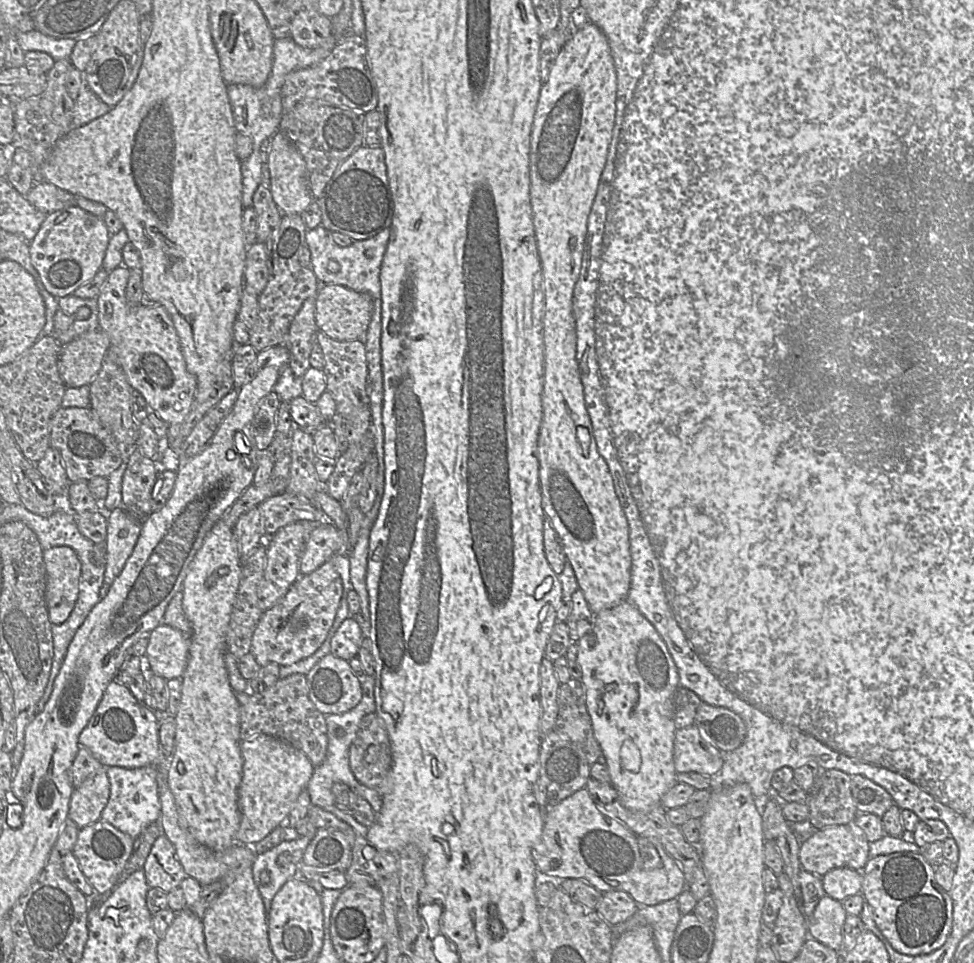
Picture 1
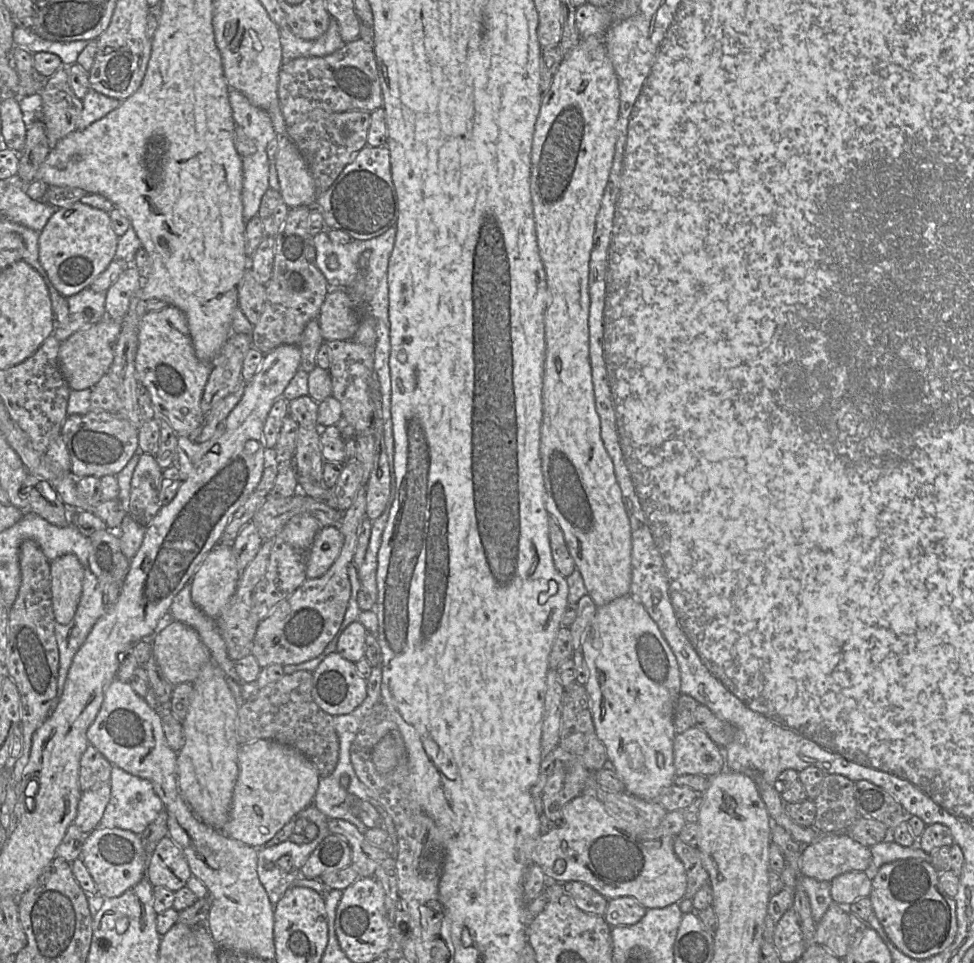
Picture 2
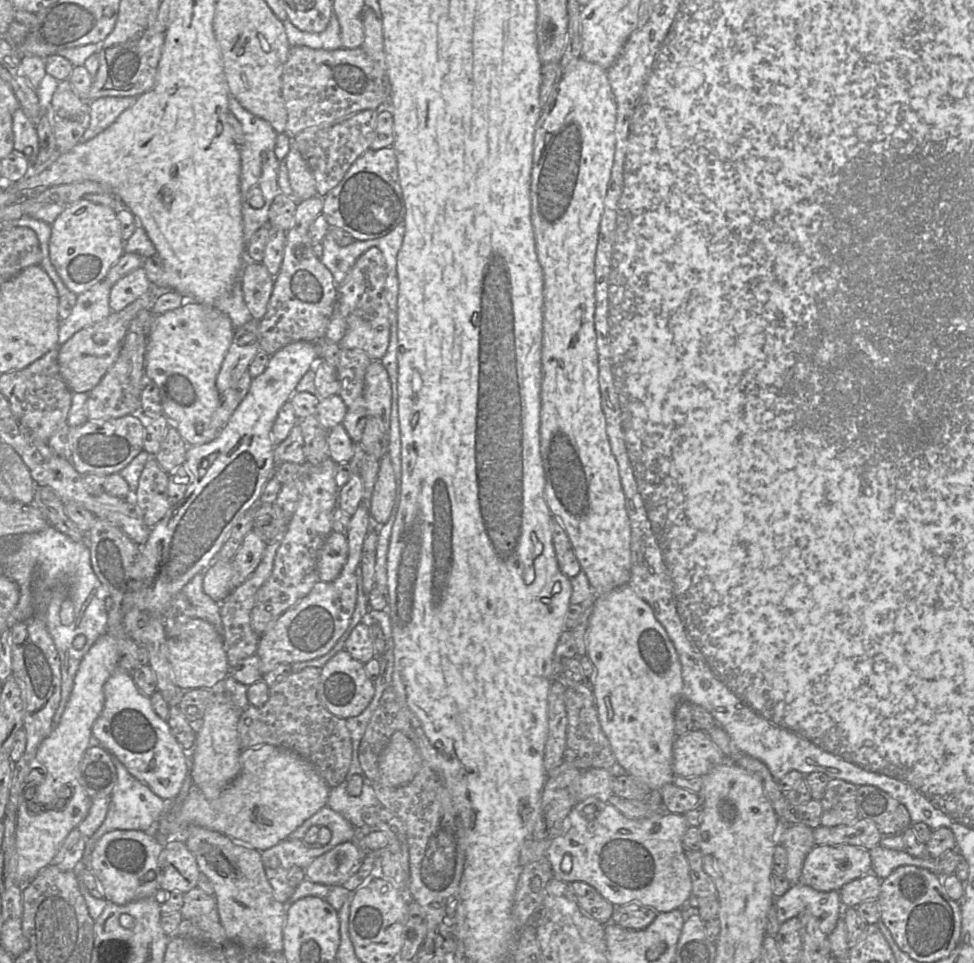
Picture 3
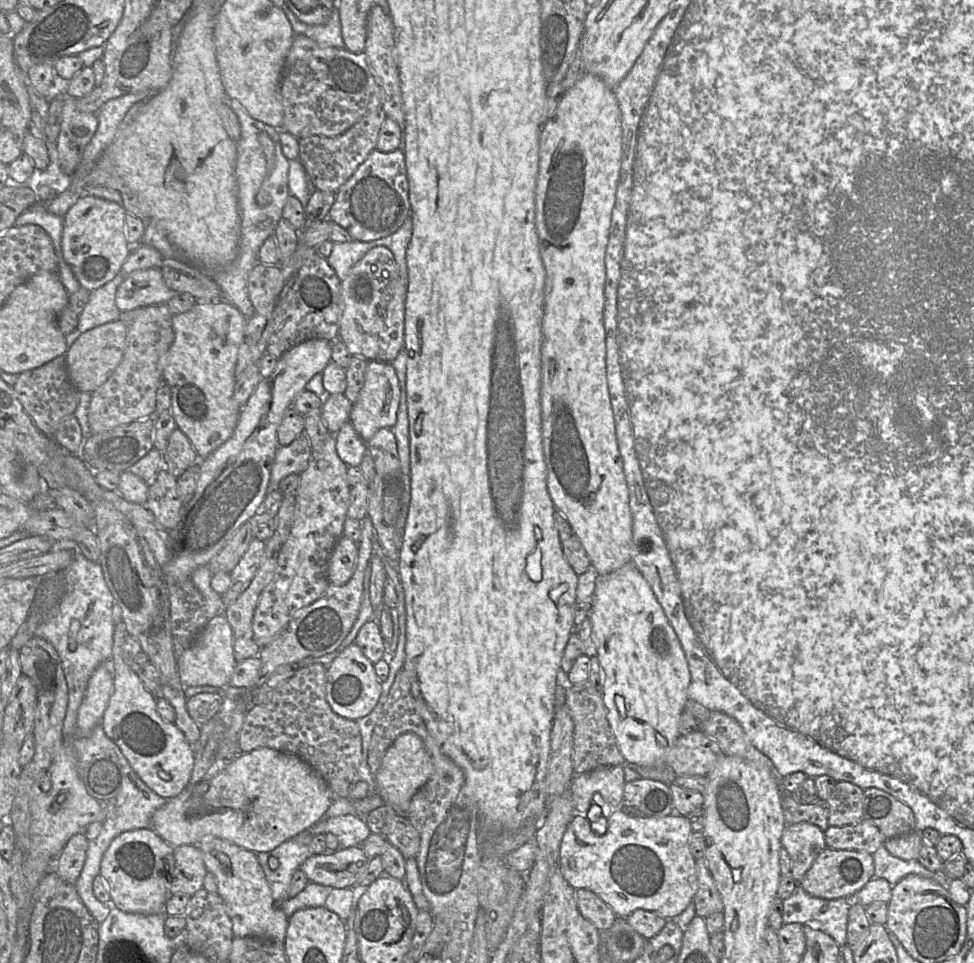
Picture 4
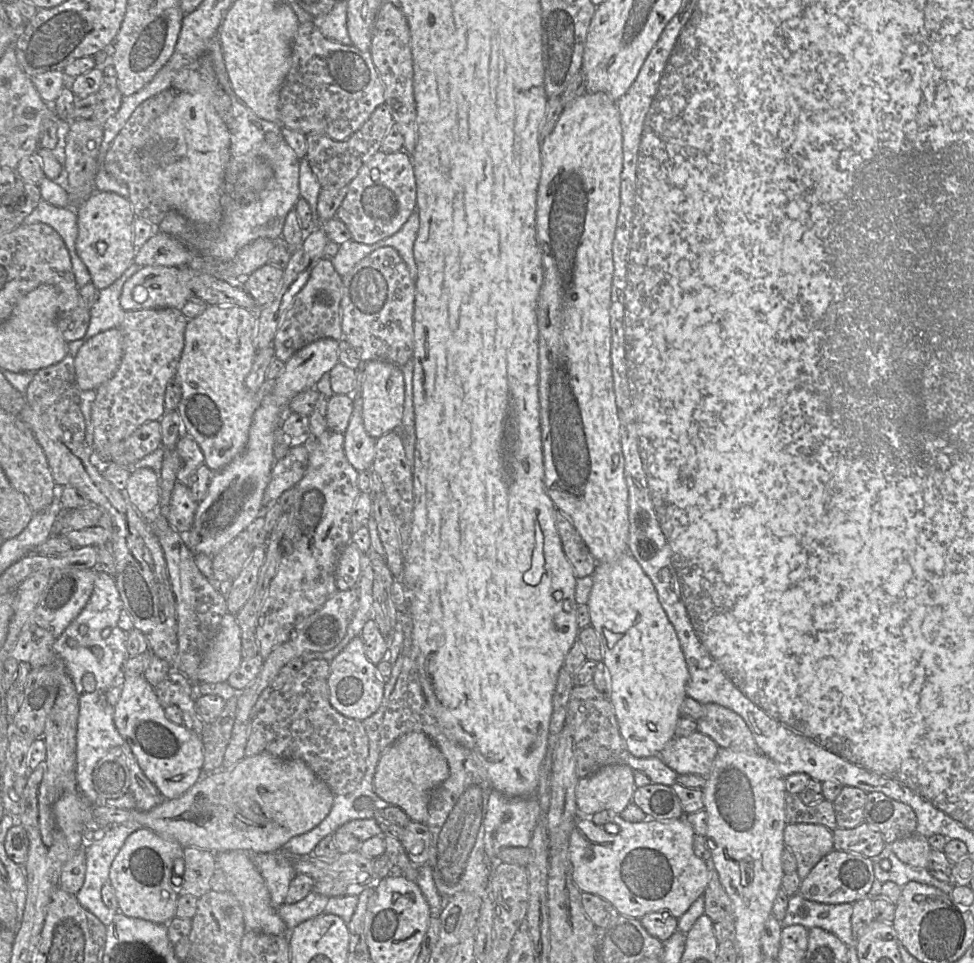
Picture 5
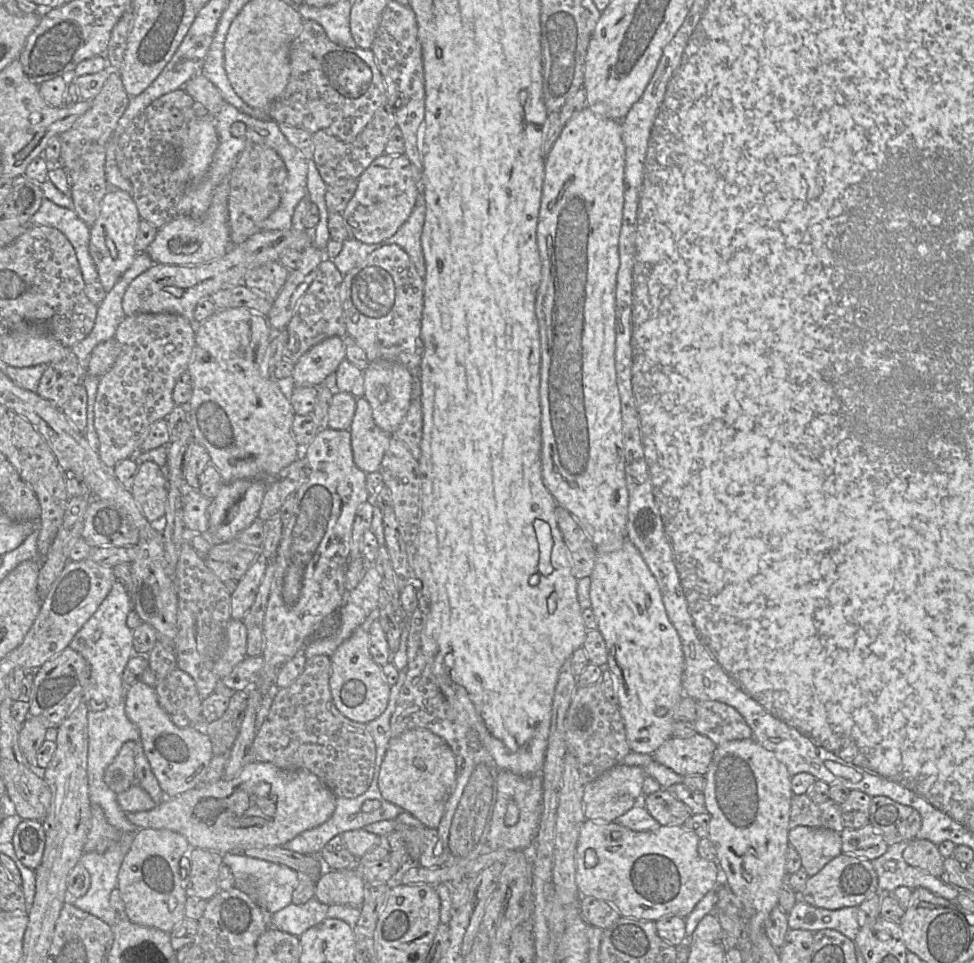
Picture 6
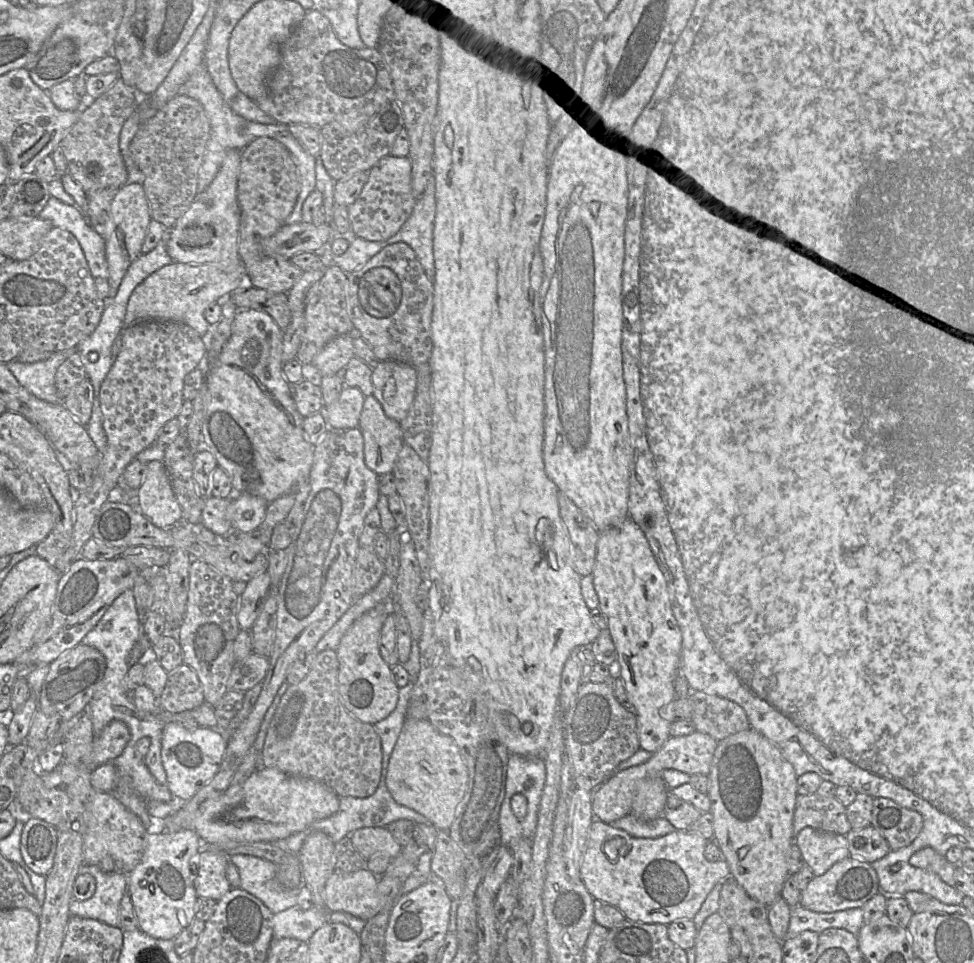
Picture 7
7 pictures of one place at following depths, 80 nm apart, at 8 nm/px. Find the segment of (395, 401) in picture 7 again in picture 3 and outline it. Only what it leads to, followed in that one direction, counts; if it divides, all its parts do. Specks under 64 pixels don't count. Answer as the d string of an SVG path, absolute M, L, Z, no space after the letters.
M372 361L366 369L362 397L348 411L342 426L354 443L359 443L367 419L379 417L390 427L392 389L389 375L380 361Z

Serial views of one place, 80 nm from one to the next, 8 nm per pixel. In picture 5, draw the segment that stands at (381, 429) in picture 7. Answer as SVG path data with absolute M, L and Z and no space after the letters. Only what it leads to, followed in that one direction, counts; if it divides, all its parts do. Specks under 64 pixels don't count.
M361 398L353 400L353 413L344 432L343 449L347 460L357 471L368 471L375 456L376 439L368 435L364 428Z

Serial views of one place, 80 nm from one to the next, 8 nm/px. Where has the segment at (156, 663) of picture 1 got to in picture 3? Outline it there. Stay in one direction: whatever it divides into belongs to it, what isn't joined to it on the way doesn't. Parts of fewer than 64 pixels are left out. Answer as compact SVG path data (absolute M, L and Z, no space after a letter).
M176 615L165 620L169 662L174 682L181 689L213 688L230 675L224 639L204 620Z

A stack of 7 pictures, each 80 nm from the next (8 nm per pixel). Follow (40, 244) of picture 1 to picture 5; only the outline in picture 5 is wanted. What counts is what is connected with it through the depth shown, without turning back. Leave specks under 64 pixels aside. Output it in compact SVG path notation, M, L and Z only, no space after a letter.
M96 191L76 210L76 252L91 275L91 283L102 290L114 283L134 263L133 222L136 215L128 197Z

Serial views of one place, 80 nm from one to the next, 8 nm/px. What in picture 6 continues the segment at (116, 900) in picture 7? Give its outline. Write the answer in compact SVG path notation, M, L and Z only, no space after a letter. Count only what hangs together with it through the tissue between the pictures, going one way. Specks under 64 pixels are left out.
M124 834L118 843L105 852L84 852L80 859L90 874L91 884L87 893L76 899L73 905L111 927L117 923L117 917L110 905L110 894L117 888L118 873L134 835Z

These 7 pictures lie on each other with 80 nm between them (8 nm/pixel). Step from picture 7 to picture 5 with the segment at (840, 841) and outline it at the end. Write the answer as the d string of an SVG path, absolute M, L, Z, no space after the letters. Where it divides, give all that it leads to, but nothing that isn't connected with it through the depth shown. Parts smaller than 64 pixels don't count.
M787 824L784 843L796 857L796 872L802 880L826 854L834 850L833 831L820 824Z

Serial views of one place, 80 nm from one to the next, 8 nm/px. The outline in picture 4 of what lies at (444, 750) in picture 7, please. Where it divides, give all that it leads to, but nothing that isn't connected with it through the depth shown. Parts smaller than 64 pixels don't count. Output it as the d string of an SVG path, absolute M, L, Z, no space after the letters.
M413 732L400 734L383 755L376 774L376 793L387 805L406 812L412 797L429 780L433 770L431 757L422 739Z

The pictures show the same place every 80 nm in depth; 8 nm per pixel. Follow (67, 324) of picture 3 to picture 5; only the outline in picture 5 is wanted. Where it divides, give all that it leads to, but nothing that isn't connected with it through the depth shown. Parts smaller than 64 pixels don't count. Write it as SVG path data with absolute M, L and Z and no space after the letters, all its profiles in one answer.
M133 263L114 283L99 291L98 300L90 308L90 323L86 335L82 339L67 342L69 354L73 358L80 347L94 335L111 328L119 328L125 313L120 305L123 285L142 267L144 266Z

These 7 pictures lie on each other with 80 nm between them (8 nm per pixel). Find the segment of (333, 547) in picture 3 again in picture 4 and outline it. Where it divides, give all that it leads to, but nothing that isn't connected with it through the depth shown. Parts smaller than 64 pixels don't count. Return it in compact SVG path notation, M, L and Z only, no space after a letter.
M341 537L329 559L328 579L330 585L346 584L355 572L357 559L357 545L351 539Z

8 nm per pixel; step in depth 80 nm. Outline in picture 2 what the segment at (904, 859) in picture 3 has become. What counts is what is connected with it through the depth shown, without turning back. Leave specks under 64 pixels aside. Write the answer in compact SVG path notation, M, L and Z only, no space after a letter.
M888 838L870 847L872 855L872 871L877 870L882 865L908 858L917 858L930 862L930 855L918 845L902 846Z

